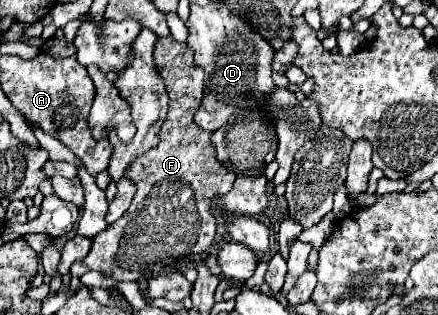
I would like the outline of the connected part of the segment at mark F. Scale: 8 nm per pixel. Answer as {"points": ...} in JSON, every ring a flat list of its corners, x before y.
{"points":[[172,37,158,39,154,59,170,97,160,141,124,173,136,183,136,195,128,211,92,239,90,253,70,267,72,277,82,277,90,269,102,269,102,273,112,275,116,281,148,279,174,259,204,253,216,235,216,229,208,229,214,219,212,197,232,189,234,173,216,163,212,133,194,123,204,89,204,71,192,63,190,47]]}

